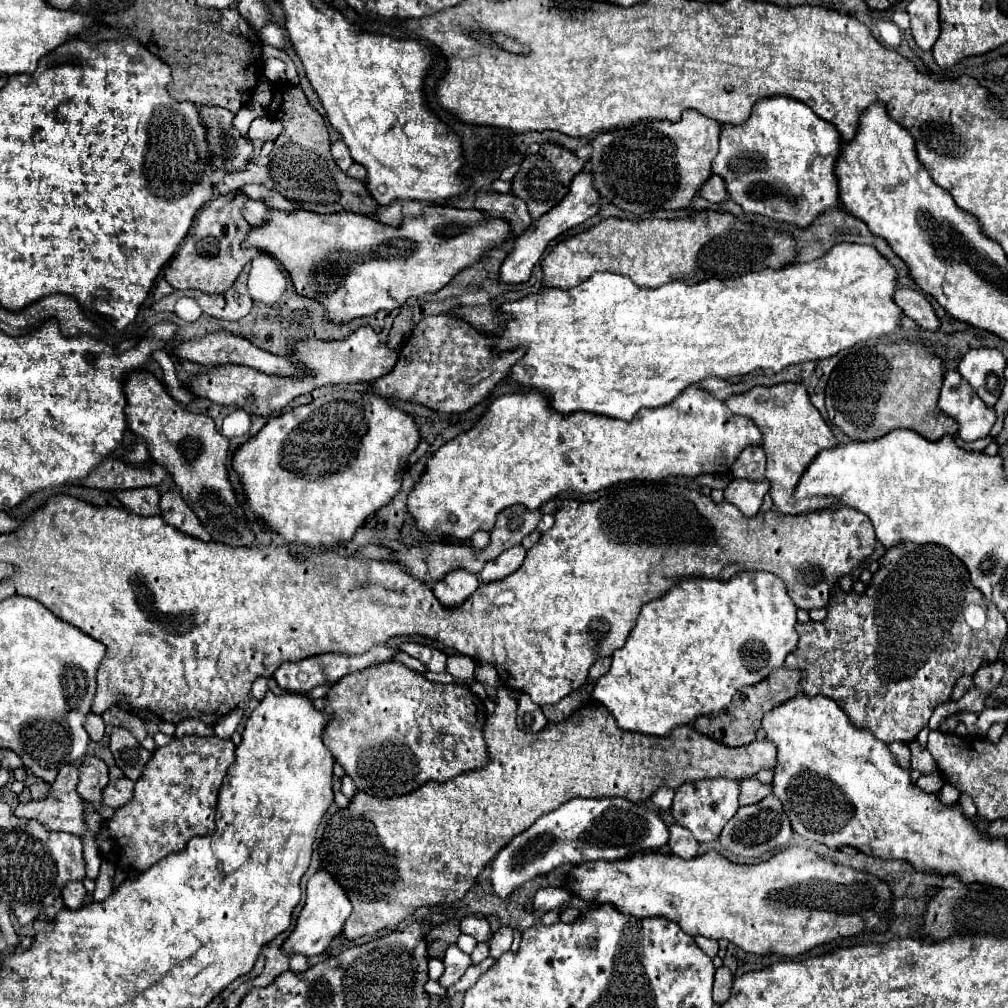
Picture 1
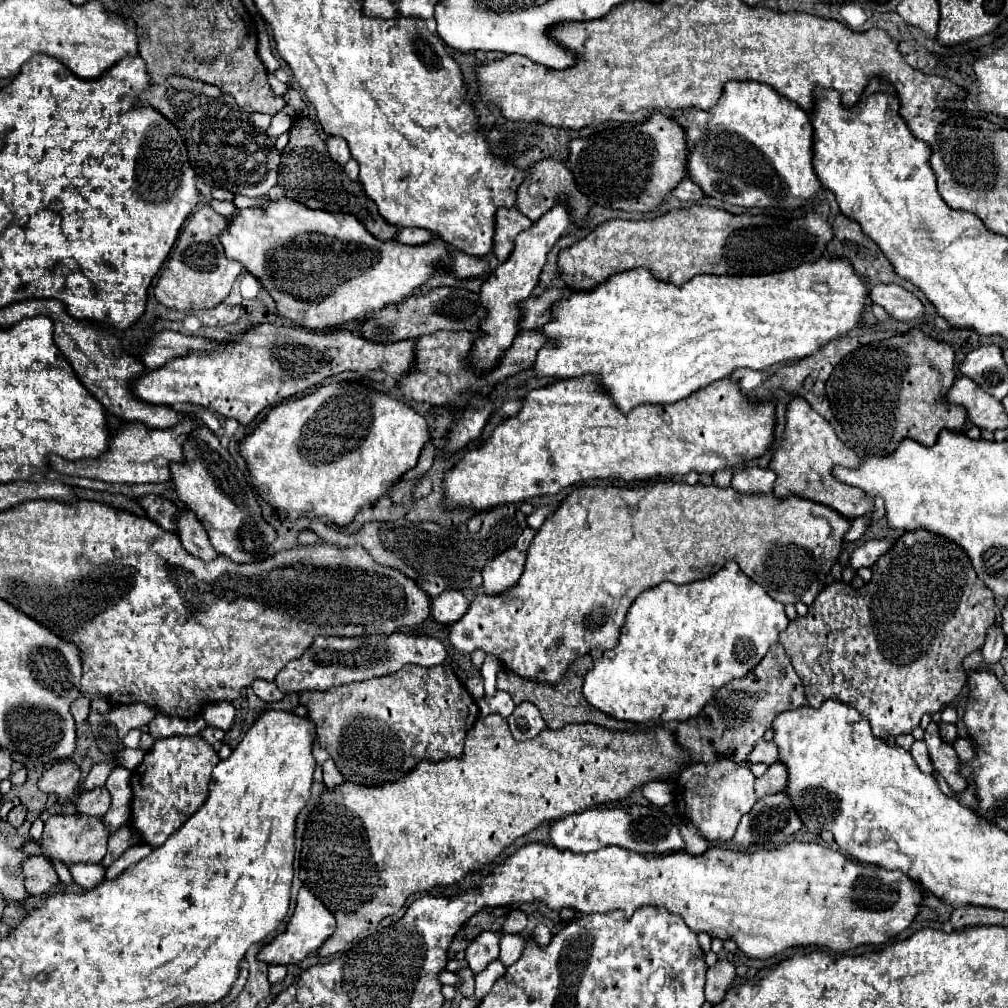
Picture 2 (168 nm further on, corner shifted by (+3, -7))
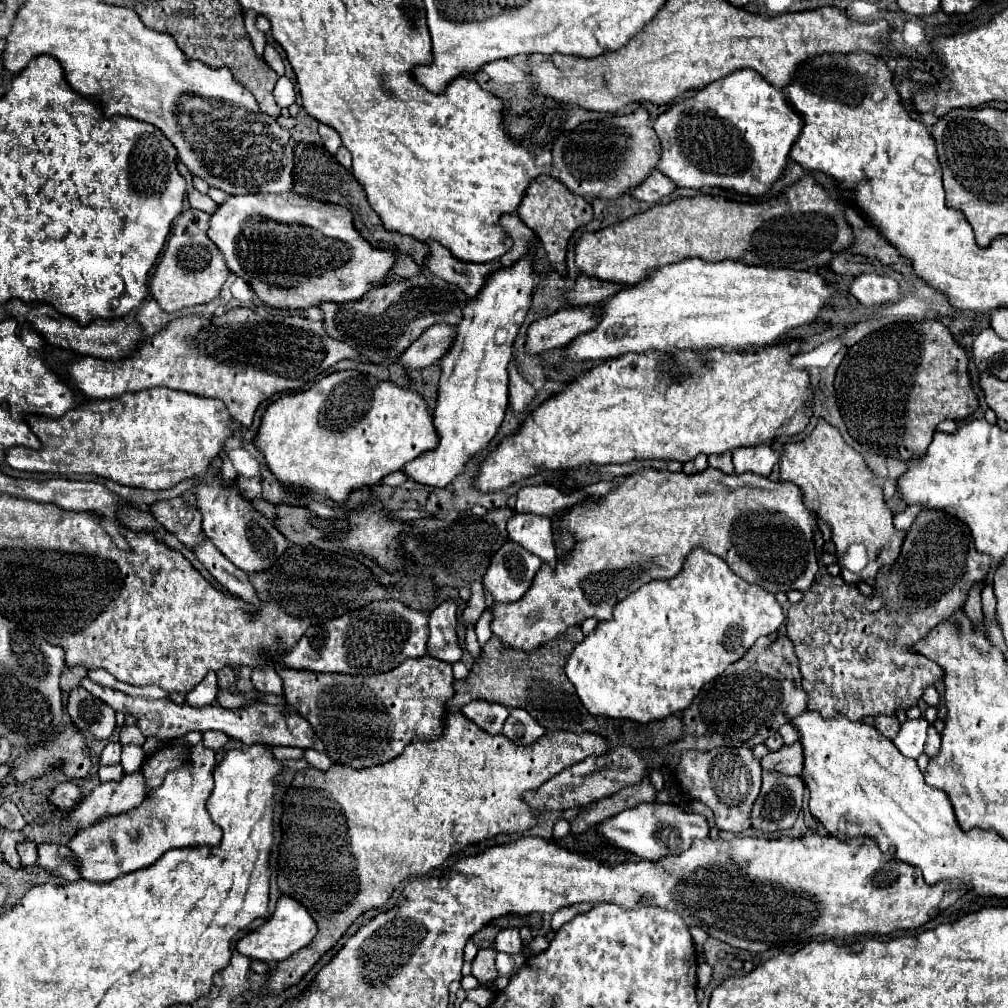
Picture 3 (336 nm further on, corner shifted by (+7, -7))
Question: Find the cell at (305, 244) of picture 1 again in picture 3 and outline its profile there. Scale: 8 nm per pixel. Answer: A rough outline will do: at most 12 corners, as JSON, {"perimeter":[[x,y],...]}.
{"perimeter":[[230,196],[208,236],[266,306],[360,300],[398,260],[348,208]]}

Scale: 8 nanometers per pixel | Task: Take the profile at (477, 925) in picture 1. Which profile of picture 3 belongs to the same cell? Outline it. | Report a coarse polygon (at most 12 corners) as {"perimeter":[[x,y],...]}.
{"perimeter":[[480,948],[472,960],[478,982],[496,980],[496,948]]}

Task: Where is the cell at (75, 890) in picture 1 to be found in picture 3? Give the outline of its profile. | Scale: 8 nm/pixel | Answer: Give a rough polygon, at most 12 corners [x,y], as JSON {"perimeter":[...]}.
{"perimeter":[[34,842],[18,846],[22,868],[38,864],[38,852]]}

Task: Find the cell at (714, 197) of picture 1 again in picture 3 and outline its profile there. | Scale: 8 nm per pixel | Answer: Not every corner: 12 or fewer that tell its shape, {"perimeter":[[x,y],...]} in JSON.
{"perimeter":[[656,170],[632,190],[634,198],[658,202],[676,190],[668,176]]}

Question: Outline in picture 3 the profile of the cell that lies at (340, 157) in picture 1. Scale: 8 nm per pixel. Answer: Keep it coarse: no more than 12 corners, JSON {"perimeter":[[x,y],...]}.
{"perimeter":[[320,124],[324,148],[336,154],[342,146],[338,132],[330,126]]}

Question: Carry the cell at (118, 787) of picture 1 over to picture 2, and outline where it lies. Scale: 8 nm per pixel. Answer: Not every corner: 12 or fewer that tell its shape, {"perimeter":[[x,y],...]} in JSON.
{"perimeter":[[106,788],[78,796],[78,812],[104,816],[110,808]]}

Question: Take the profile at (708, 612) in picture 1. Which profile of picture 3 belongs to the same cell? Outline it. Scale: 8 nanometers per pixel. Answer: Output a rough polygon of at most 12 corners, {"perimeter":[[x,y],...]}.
{"perimeter":[[694,550],[570,654],[592,716],[652,722],[784,622]]}

